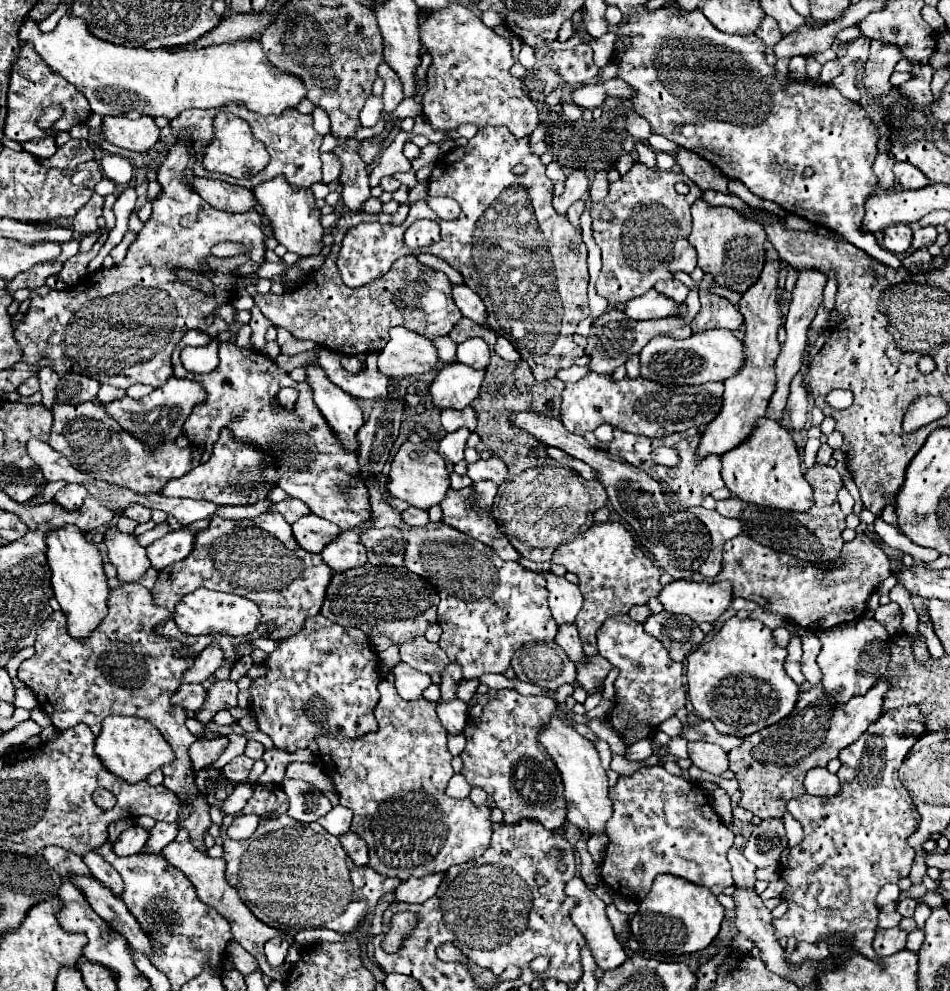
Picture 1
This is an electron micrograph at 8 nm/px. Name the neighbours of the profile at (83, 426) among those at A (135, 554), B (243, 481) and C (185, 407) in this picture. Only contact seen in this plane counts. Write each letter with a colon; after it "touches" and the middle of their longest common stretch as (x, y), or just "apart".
A: apart
B: touches (175, 478)
C: touches (131, 432)

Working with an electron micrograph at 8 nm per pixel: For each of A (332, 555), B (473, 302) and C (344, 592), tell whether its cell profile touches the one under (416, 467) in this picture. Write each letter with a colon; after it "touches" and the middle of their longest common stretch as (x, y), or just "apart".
A: apart
B: apart
C: apart

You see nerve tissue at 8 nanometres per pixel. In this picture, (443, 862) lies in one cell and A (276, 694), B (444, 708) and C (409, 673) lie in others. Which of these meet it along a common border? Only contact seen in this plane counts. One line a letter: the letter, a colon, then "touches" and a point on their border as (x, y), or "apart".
A: touches (366, 733)
B: touches (439, 720)
C: touches (402, 697)

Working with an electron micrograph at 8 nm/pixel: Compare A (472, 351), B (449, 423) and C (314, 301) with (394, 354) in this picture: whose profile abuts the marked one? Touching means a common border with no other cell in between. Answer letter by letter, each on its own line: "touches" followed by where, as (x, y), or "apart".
A: apart
B: apart
C: touches (407, 329)

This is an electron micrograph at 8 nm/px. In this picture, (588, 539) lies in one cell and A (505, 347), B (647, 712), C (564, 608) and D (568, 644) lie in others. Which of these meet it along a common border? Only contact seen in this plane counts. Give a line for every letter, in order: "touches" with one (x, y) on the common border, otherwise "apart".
A: apart
B: touches (601, 626)
C: touches (582, 602)
D: touches (580, 638)

